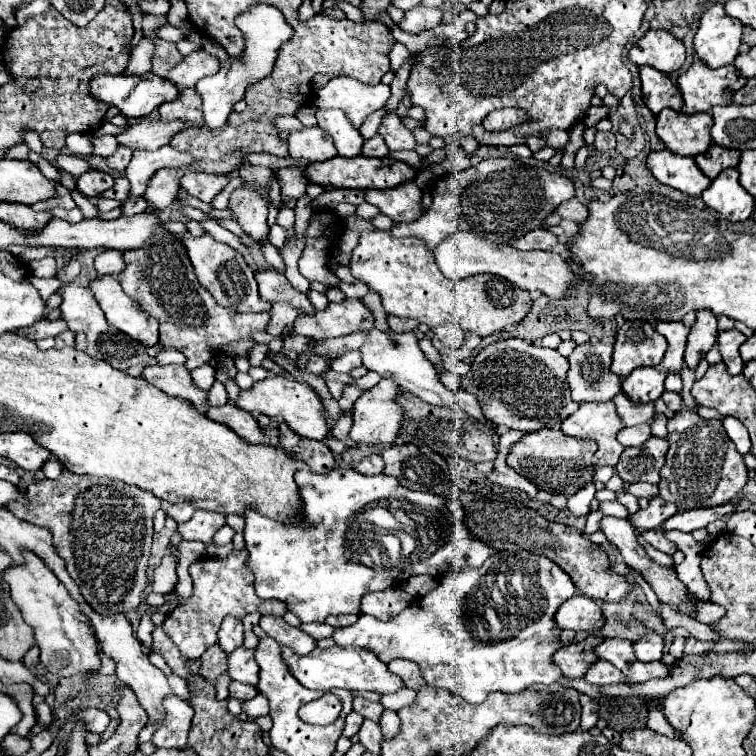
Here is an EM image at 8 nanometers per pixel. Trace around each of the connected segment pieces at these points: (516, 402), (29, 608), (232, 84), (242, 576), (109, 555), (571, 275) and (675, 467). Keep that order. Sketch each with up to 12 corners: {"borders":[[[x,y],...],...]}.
{"borders":[[[507,338],[463,376],[483,416],[537,432],[579,408],[557,350]],[[39,556],[1,578],[57,676],[99,668],[87,616]],[[257,4],[237,16],[247,46],[201,78],[203,124],[221,128],[245,88],[273,70],[293,36],[283,14]],[[245,550],[189,566],[193,596],[163,622],[185,658],[217,644],[225,614],[263,606]],[[63,470],[7,510],[101,616],[143,602],[161,500]],[[455,232],[433,254],[451,280],[489,272],[569,298],[585,282],[557,252]],[[669,418],[659,496],[679,510],[737,498],[747,466],[719,420]]]}

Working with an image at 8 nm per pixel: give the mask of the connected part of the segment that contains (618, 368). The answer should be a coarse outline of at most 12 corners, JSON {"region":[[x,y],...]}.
{"region":[[627,320],[611,370],[627,378],[657,366],[667,340],[645,320]]}

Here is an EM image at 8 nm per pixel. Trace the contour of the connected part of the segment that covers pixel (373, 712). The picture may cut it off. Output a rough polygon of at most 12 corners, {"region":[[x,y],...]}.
{"region":[[365,698],[353,700],[353,710],[363,718],[379,720],[383,714],[381,702]]}

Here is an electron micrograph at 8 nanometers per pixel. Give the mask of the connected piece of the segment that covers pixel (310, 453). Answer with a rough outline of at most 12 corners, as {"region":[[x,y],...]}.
{"region":[[279,424],[283,448],[309,470],[325,474],[335,468],[325,442],[309,440]]}

